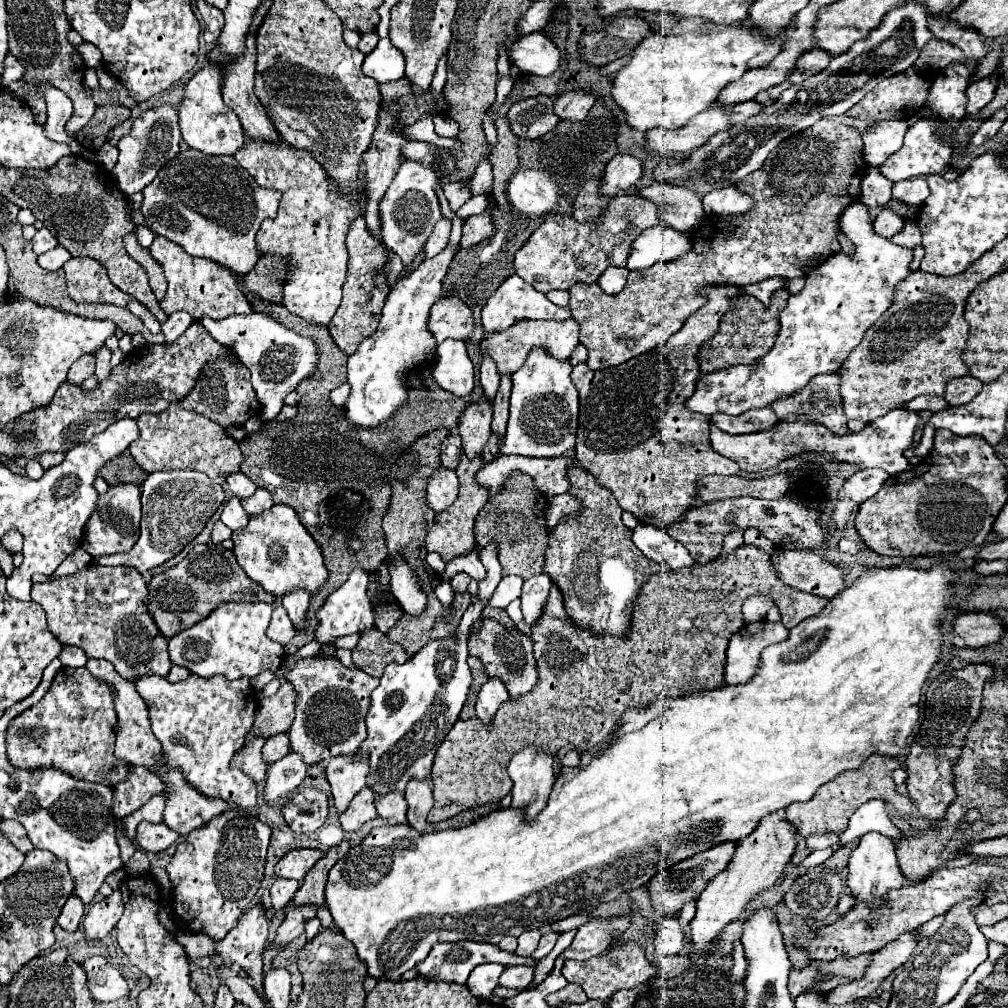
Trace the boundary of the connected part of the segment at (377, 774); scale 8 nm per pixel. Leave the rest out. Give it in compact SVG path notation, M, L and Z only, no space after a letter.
M491 543L487 547L479 547L479 557L487 569L487 577L477 583L477 595L473 595L473 601L467 607L467 611L463 613L461 623L455 629L453 637L445 637L445 639L427 643L419 653L415 653L403 665L399 665L399 663L387 665L385 673L381 677L381 685L371 693L371 705L369 705L369 713L367 713L367 739L361 743L359 751L369 753L371 769L367 775L367 785L379 795L393 791L393 789L405 791L405 785L411 777L427 779L431 775L431 763L433 763L435 751L441 745L441 741L445 739L445 735L449 733L449 729L453 727L453 723L459 719L459 713L467 701L467 693L471 687L471 671L467 665L467 657L469 657L467 629L471 629L471 625L475 625L475 621L481 621L481 611L489 603L497 583L501 581L501 565L497 561L495 543Z

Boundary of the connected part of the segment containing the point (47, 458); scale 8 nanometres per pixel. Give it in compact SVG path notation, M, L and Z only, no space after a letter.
M43 453L39 455L39 463L43 469L51 469L55 465L59 465L65 459L65 453Z

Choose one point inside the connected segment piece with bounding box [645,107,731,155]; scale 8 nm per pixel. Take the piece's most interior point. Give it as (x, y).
(697, 131)

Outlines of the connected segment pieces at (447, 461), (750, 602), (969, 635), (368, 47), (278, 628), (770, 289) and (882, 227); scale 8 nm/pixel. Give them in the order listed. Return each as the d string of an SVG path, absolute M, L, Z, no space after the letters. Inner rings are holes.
M449 435L447 441L443 441L443 449L441 449L441 467L445 469L455 469L459 463L459 455L461 455L461 437L459 435Z
M763 593L751 595L751 597L743 603L745 623L757 623L757 621L765 619L767 611L769 611L773 605L775 605L775 603L773 603L771 595L763 595Z
M963 613L953 623L955 633L965 641L967 647L983 647L999 641L1003 625L989 613Z
M371 31L371 33L363 33L361 35L361 39L359 39L359 45L357 45L357 49L361 51L361 53L371 53L373 49L375 49L375 45L377 45L377 41L379 41L379 37L377 37L377 33L375 31Z
M275 605L273 607L273 615L271 615L271 623L267 627L267 637L281 643L281 645L287 645L295 635L295 627L291 625L291 619L287 617L287 611L283 609L283 605Z
M771 277L771 279L765 279L765 281L759 281L755 285L749 285L749 287L743 287L741 291L747 291L747 295L753 295L757 297L765 309L771 305L771 295L777 291L777 289L783 289L785 287L785 279L783 277Z
M883 209L877 219L875 219L875 231L881 235L881 237L893 237L895 233L899 233L905 225L905 219L903 217L897 217L897 213L891 213L891 209Z

